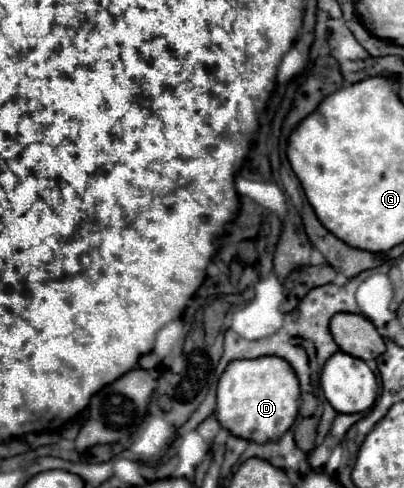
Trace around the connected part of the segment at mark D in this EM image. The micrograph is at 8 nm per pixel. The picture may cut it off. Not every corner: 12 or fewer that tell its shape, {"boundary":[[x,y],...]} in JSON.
{"boundary":[[283,358],[235,360],[215,418],[237,438],[279,440],[299,382]]}

